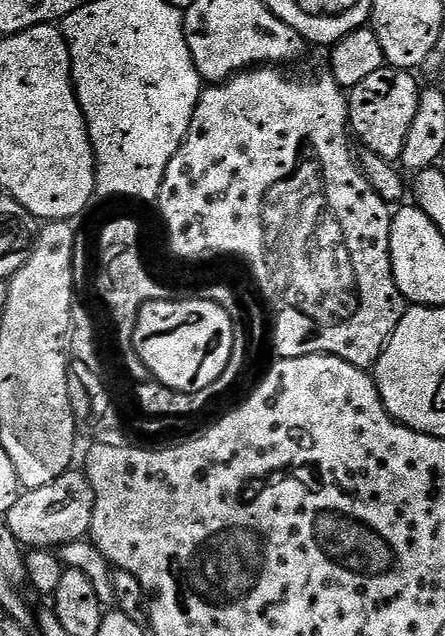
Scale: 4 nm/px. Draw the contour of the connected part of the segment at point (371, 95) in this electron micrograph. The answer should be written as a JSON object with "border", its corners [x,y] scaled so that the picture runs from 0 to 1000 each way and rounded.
{"border":[[[867,104],[843,110],[827,123],[816,123],[807,135],[798,135],[784,146],[784,200],[791,212],[802,214],[820,225],[818,231],[831,239],[852,242],[852,248],[876,255],[899,253],[906,242],[906,230],[915,223],[915,208],[933,187],[933,176],[942,168],[944,143],[937,126],[926,112],[908,107]]]}

